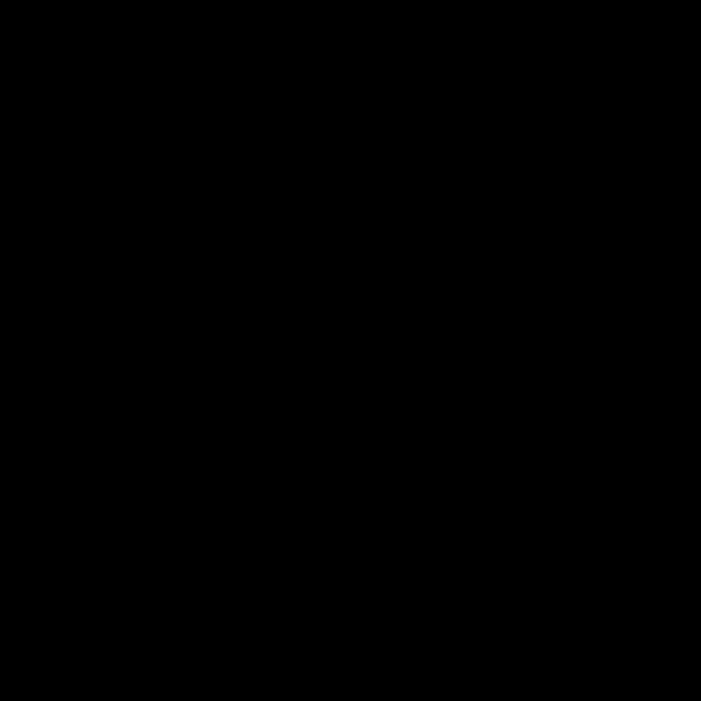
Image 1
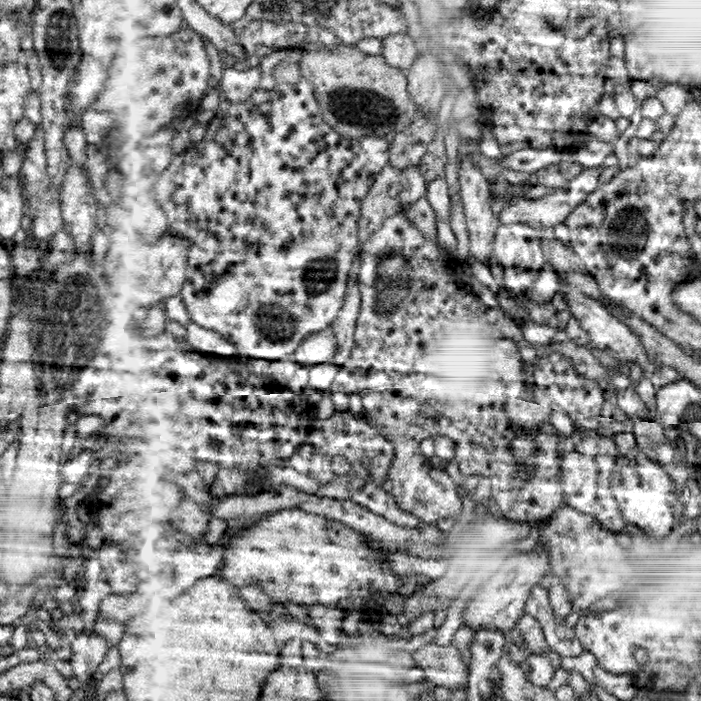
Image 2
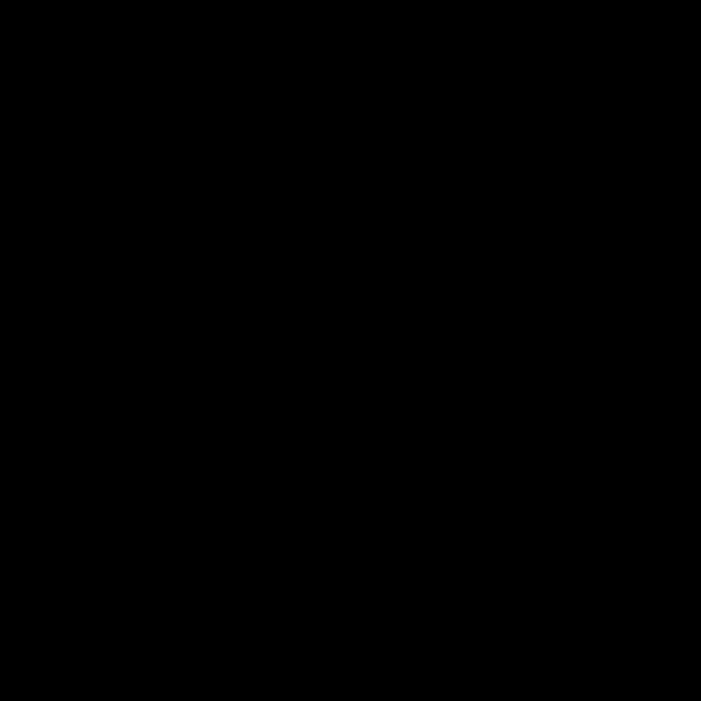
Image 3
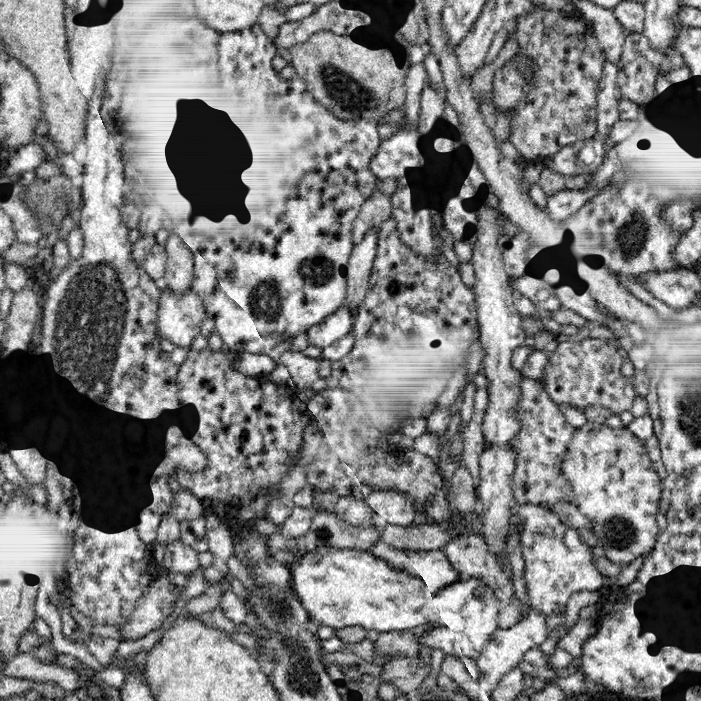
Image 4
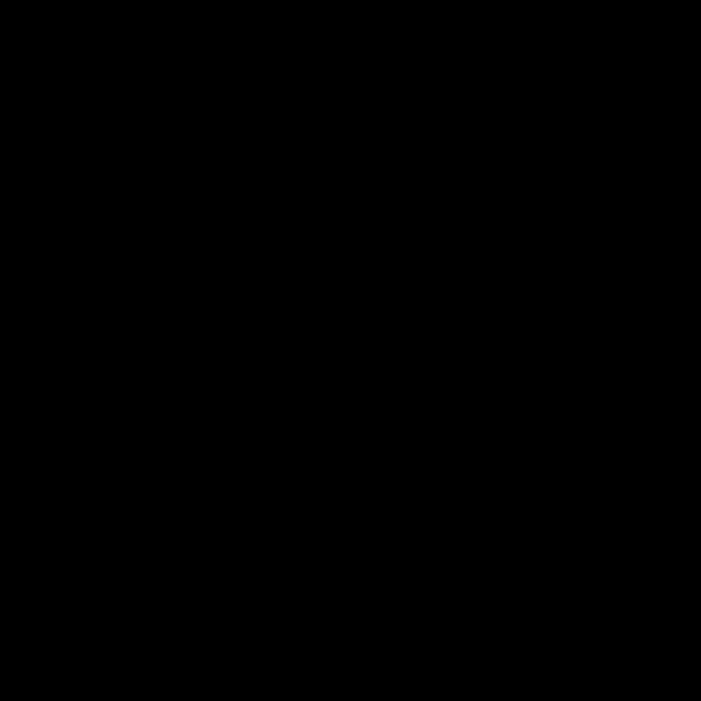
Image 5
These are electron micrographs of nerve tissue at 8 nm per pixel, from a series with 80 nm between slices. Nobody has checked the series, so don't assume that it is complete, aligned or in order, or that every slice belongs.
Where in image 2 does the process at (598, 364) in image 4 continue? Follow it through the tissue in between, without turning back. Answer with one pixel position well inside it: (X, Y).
(565, 398)

